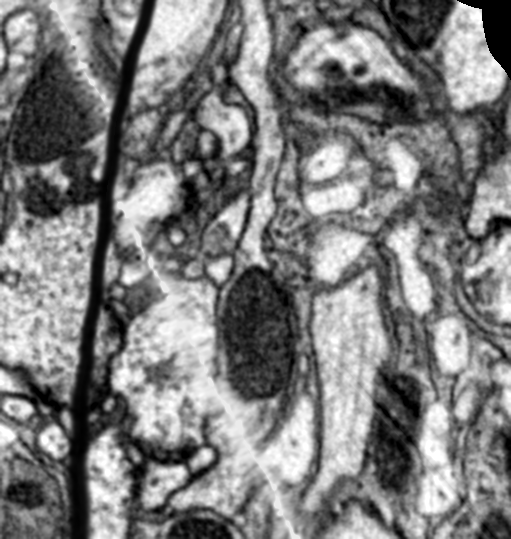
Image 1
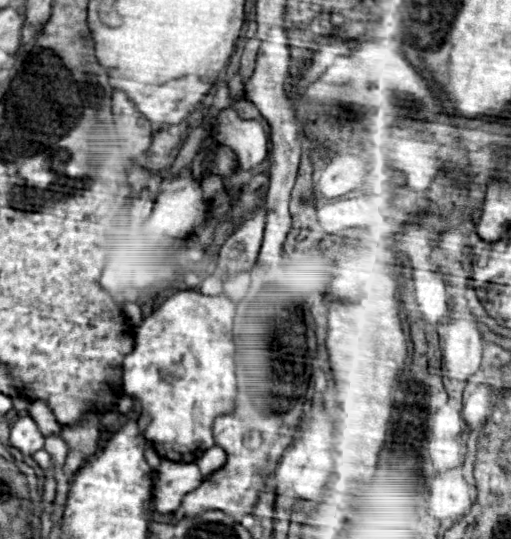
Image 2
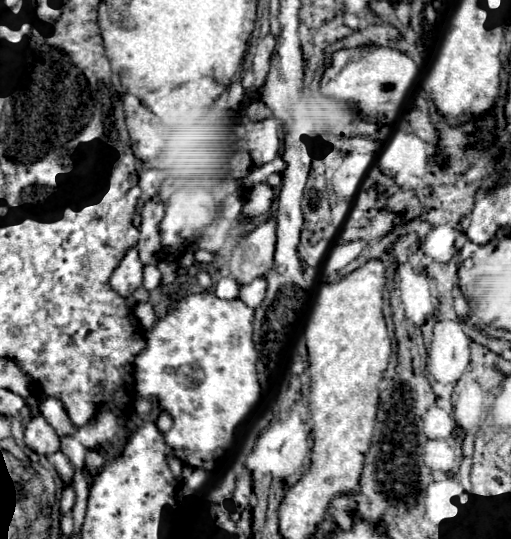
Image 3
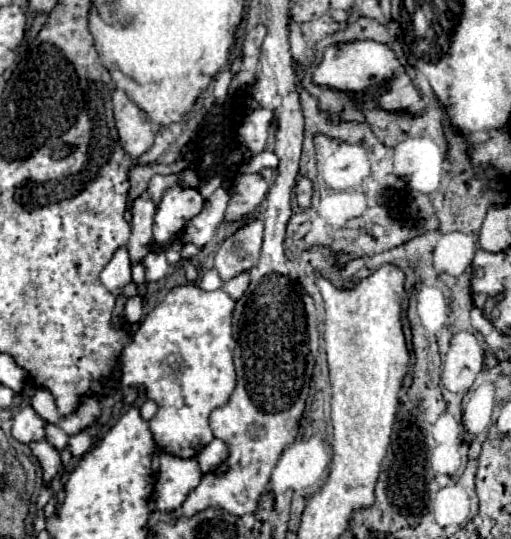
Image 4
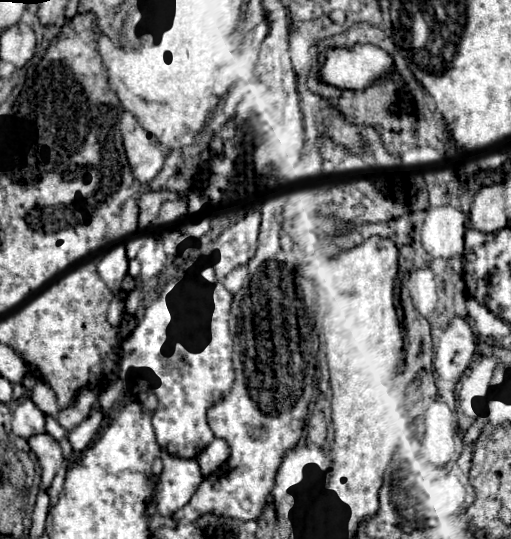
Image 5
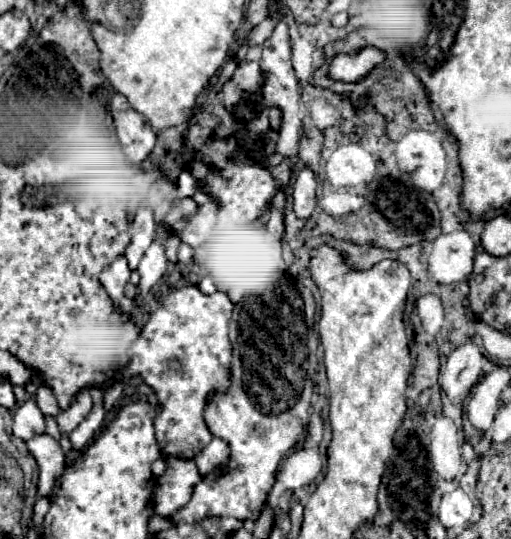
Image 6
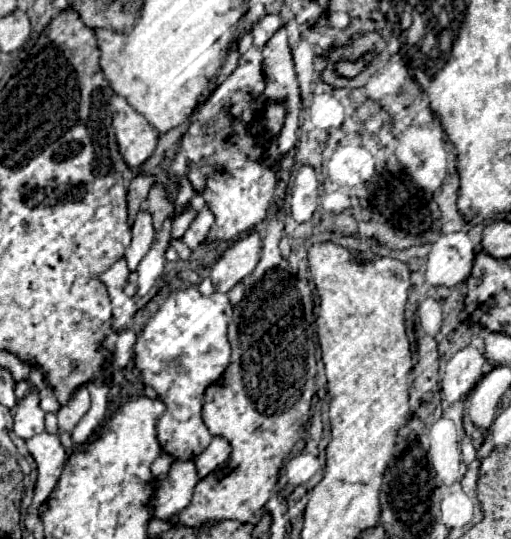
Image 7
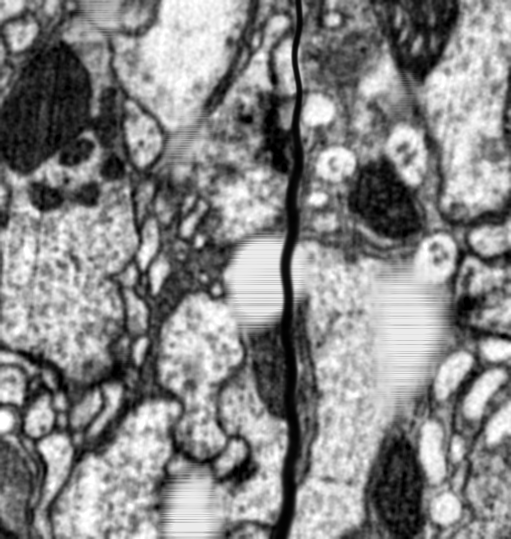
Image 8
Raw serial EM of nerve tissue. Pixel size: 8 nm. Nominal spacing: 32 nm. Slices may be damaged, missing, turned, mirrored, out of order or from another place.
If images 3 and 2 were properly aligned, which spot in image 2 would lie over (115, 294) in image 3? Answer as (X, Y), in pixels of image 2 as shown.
(105, 295)

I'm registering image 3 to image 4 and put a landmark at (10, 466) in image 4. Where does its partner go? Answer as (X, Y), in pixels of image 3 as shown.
(26, 475)

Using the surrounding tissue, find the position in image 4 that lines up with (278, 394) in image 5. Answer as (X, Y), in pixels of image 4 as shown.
(277, 395)

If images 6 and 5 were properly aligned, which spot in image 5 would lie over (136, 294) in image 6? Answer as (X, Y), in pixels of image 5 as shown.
(134, 286)

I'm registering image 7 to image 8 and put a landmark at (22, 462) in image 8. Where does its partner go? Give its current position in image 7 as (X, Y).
(14, 461)

